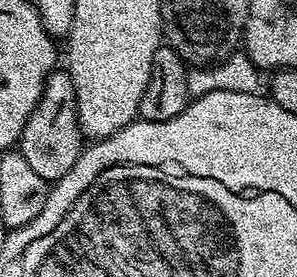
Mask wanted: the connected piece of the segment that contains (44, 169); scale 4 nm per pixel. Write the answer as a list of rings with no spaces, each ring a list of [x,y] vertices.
[[[67,70],[51,71],[44,79],[42,97],[22,129],[18,149],[34,168],[34,173],[43,179],[55,181],[66,177],[66,173],[74,169],[82,150],[82,136],[76,112],[74,81],[68,76]]]

